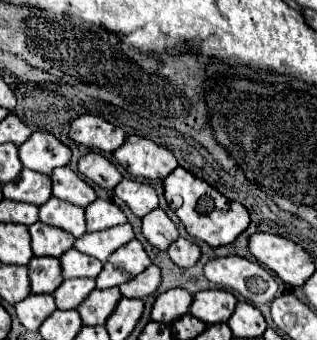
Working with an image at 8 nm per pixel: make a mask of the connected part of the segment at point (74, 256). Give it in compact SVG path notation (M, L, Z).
M70 248L62 258L62 274L64 278L80 278L80 276L86 276L86 278L96 278L102 270L102 262L88 256L88 254L82 254L78 252L76 248Z

